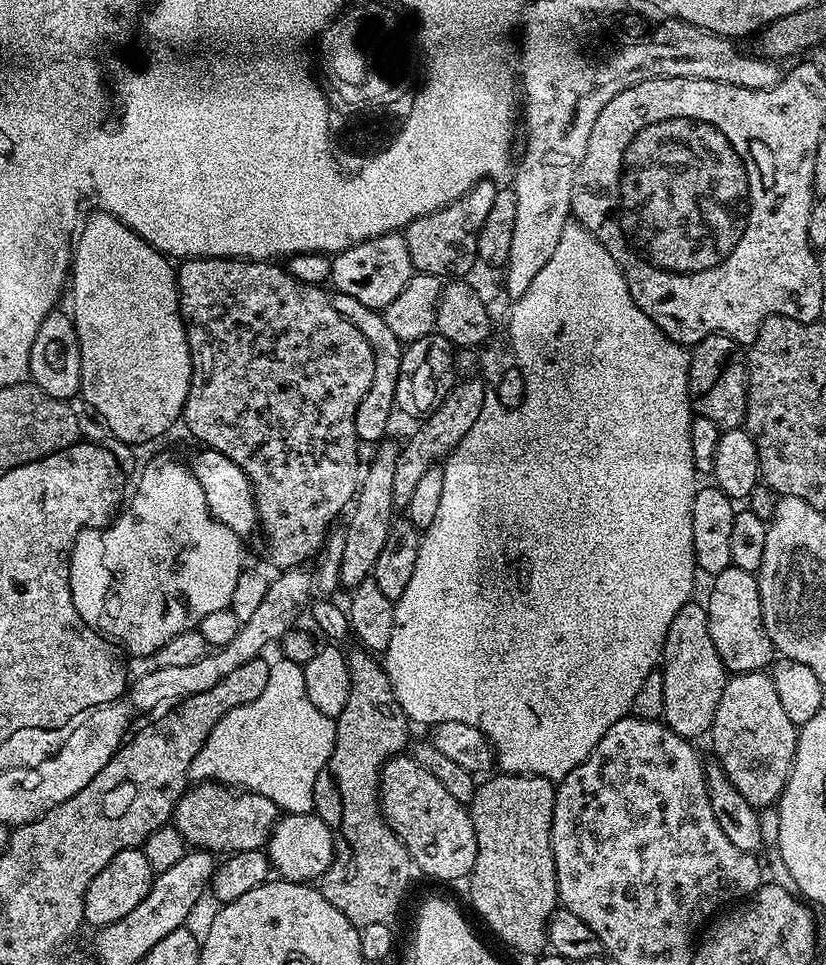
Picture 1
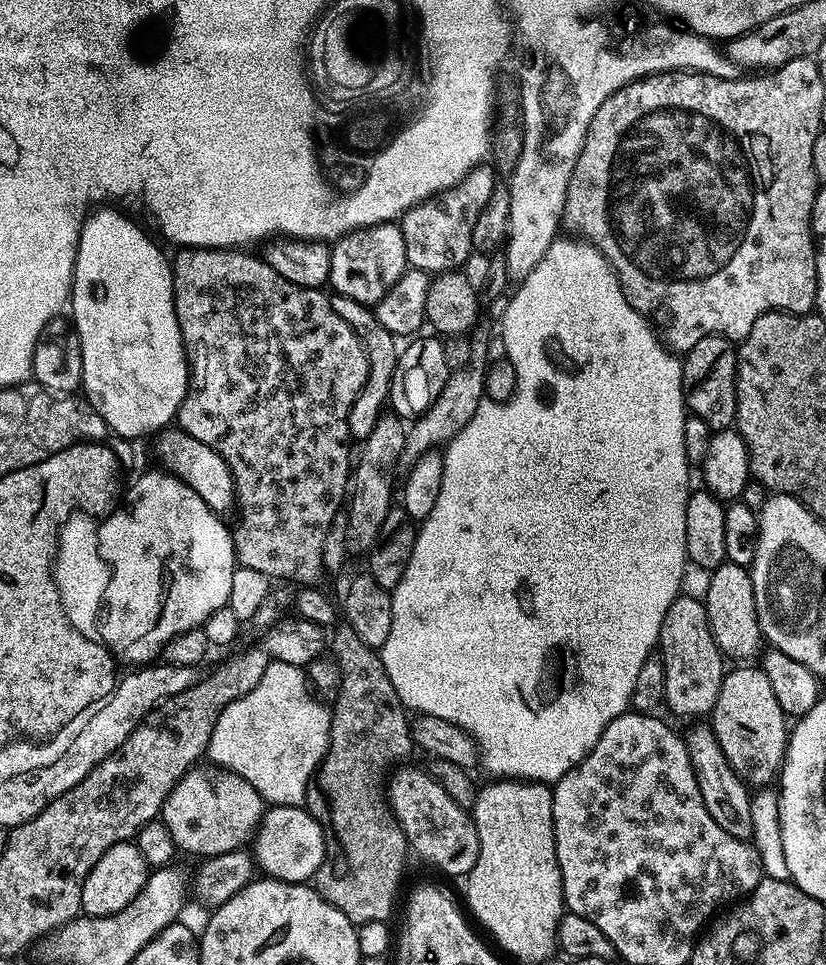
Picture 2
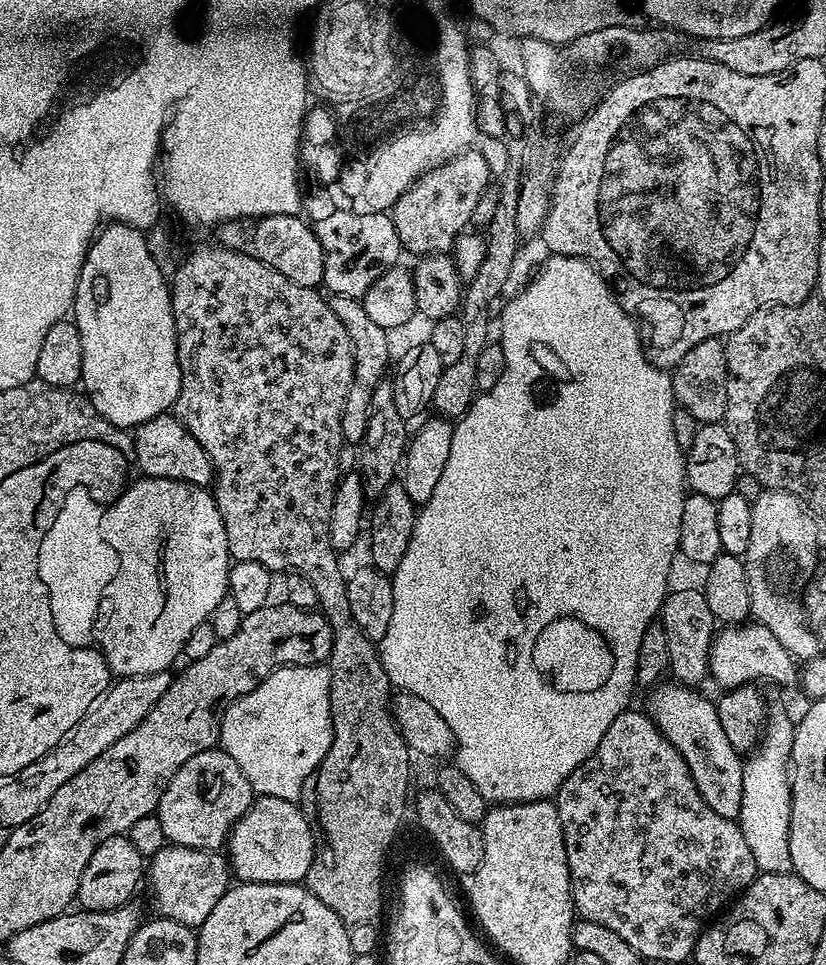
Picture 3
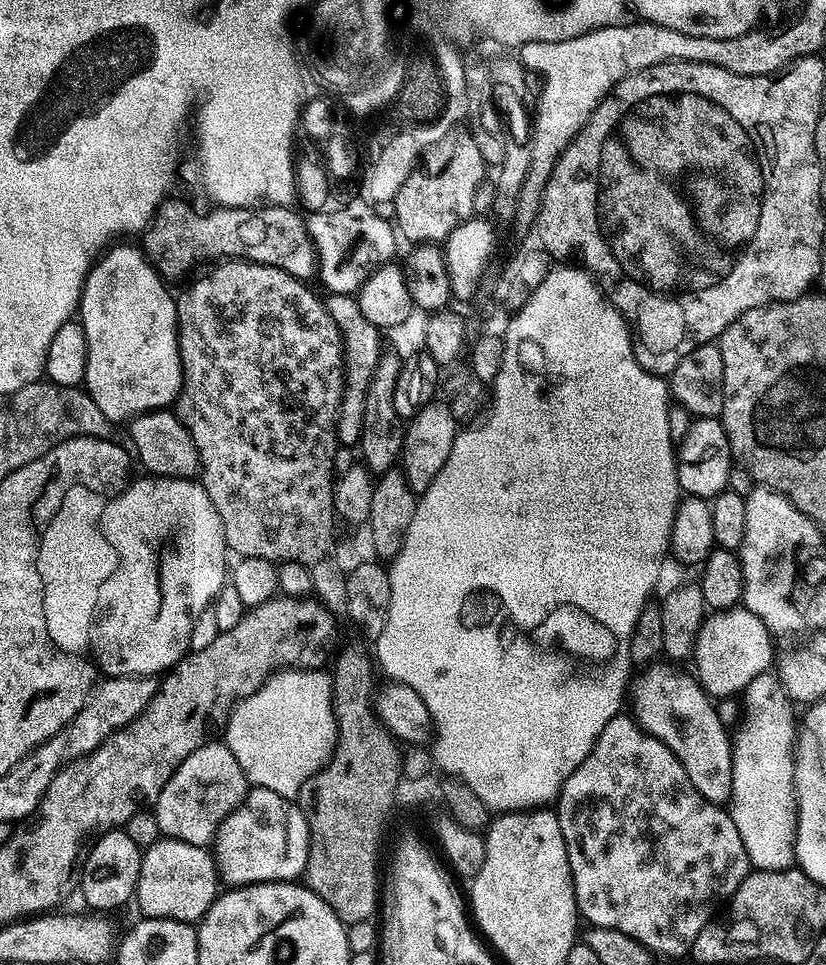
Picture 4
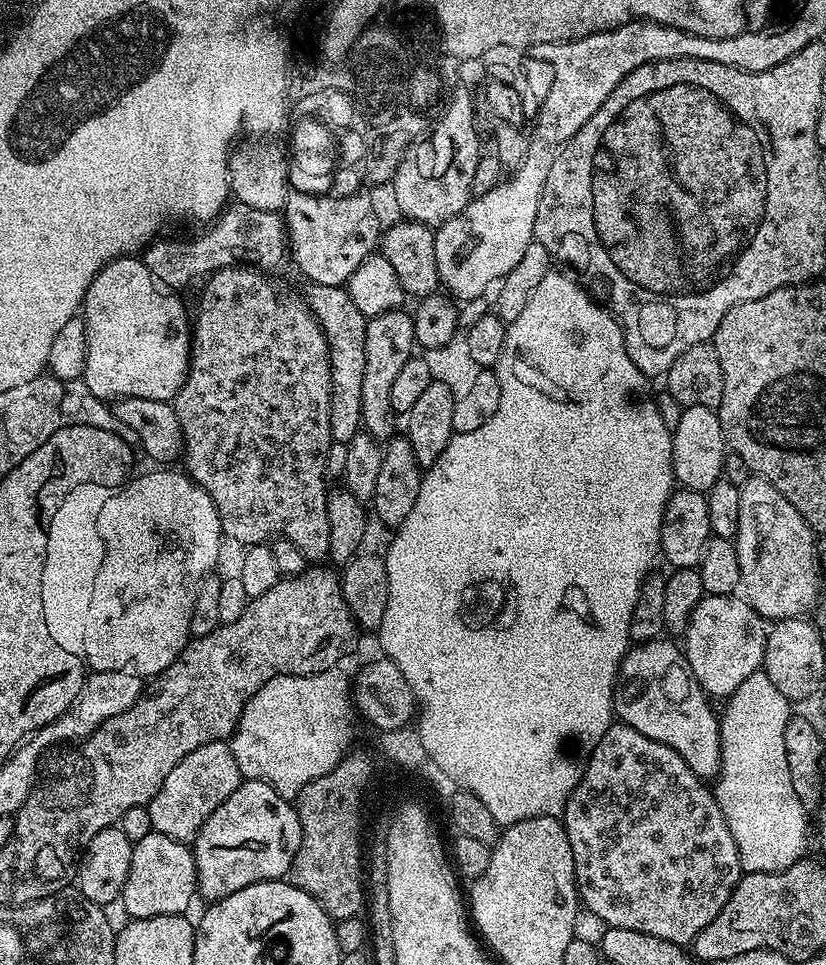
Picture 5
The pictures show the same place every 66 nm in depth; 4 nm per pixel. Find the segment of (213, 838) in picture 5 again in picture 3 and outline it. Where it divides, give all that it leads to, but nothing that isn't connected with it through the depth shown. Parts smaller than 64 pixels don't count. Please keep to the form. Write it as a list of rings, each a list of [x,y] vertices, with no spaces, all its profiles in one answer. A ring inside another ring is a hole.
[[[273,796],[253,799],[248,812],[232,827],[226,841],[226,859],[237,881],[249,884],[295,884],[307,877],[317,841],[309,817],[305,813],[304,817],[299,807],[299,803]]]

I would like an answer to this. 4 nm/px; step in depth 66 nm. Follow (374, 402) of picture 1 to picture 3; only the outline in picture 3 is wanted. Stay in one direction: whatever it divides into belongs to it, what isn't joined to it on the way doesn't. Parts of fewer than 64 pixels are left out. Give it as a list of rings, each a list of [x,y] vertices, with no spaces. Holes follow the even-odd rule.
[[[332,296],[330,303],[334,314],[338,314],[338,322],[342,322],[342,326],[346,326],[346,334],[350,334],[356,359],[354,383],[350,386],[350,394],[346,398],[346,406],[342,414],[342,434],[349,445],[359,445],[366,434],[366,426],[370,418],[370,398],[374,398],[377,386],[385,379],[387,373],[384,371],[388,368],[389,333],[366,315],[364,305],[357,297]]]

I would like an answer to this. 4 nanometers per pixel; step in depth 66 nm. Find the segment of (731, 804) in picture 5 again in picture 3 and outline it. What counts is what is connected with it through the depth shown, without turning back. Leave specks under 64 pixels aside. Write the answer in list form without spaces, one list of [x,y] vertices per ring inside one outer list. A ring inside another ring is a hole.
[[[769,711],[762,731],[762,739],[754,751],[743,761],[742,806],[738,823],[754,854],[754,862],[760,870],[788,870],[790,858],[790,826],[792,824],[792,734],[794,720],[784,712]]]

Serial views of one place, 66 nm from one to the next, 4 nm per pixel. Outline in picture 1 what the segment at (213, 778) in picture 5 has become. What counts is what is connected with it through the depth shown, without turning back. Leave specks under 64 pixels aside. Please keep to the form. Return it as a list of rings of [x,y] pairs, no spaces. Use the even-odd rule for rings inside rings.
[[[211,779],[193,783],[181,792],[174,811],[174,823],[185,845],[213,854],[255,852],[263,849],[277,819],[278,809],[274,802],[270,802],[270,798],[262,798],[262,794],[257,792],[237,790]]]

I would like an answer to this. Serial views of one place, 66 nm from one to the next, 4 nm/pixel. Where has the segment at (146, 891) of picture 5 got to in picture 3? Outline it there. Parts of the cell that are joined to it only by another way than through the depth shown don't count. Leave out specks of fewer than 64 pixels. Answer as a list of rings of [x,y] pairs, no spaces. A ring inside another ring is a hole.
[[[166,846],[150,858],[146,868],[146,884],[152,887],[152,904],[161,917],[184,924],[193,930],[218,906],[218,898],[230,887],[230,865],[216,850]]]

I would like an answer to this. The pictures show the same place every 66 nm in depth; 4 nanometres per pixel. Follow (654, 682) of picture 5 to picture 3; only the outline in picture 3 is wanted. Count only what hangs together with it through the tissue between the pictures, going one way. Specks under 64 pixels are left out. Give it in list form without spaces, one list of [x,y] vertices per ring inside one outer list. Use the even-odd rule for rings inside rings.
[[[679,682],[668,683],[657,683],[647,693],[647,696],[649,695],[648,708],[646,707],[647,715],[657,730],[674,746],[674,750],[678,750],[678,754],[682,754],[682,758],[694,778],[694,786],[698,790],[698,794],[702,794],[706,806],[710,806],[710,810],[714,810],[714,814],[722,814],[722,818],[736,820],[740,815],[740,807],[742,806],[742,774],[744,768],[741,753],[737,752],[734,746],[730,746],[730,738],[726,738],[726,730],[722,730],[722,722],[718,722],[718,710],[711,699],[708,701],[706,697],[696,693],[699,691]]]

